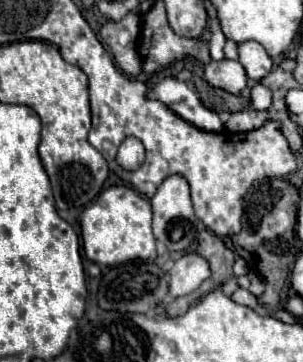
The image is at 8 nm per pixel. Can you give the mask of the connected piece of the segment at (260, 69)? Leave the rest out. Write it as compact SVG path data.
M241 42L237 44L237 52L239 52L239 62L243 64L251 80L259 82L271 72L273 60L267 56L265 48L259 42Z

